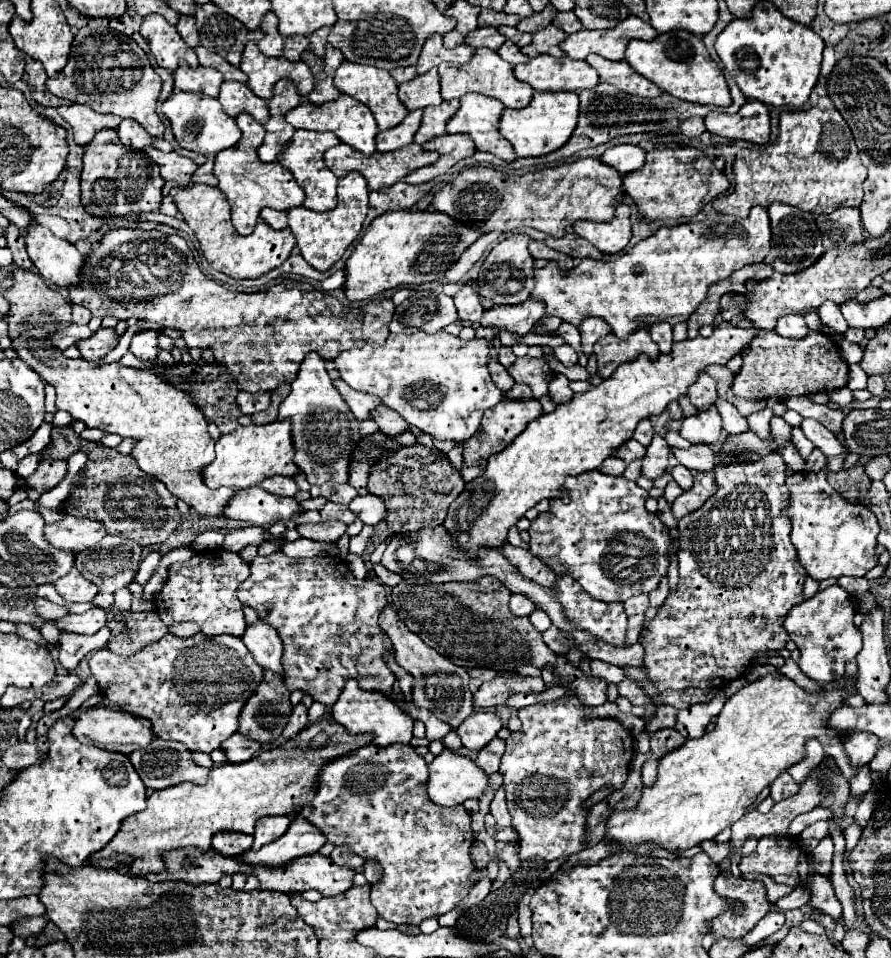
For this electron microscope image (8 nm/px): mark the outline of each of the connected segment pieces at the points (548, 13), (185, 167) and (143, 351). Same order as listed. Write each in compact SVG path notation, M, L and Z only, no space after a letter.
M547 5L543 11L533 13L531 17L521 19L521 23L517 25L517 29L519 29L519 31L527 31L527 33L535 33L535 31L547 27L547 25L553 21L555 15L557 15L557 9L555 9L553 5Z
M147 147L145 153L159 165L161 177L165 181L175 181L179 185L189 185L191 183L191 175L197 169L197 165L191 159L187 159L187 157L183 157L175 151L163 153L155 147Z
M141 331L141 333L135 333L131 337L131 343L129 343L129 351L139 357L139 359L155 359L157 357L157 351L159 351L159 345L157 345L157 333L155 331Z

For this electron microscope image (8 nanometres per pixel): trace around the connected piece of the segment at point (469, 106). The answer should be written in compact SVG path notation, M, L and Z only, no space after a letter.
M467 93L461 97L459 111L447 121L447 133L467 133L473 141L477 151L489 151L505 161L515 159L515 151L511 149L511 143L499 135L499 113L503 113L505 105L493 97L481 95L481 93Z

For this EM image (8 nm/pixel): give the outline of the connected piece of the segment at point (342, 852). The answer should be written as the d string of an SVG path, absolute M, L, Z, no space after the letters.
M335 847L329 857L331 857L337 865L351 867L351 869L363 869L363 865L365 865L365 861L363 861L359 855L351 853L347 847Z

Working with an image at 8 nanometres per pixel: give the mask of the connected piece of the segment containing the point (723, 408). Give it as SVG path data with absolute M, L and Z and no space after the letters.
M717 399L717 409L723 417L723 429L731 435L737 435L737 433L745 433L747 431L747 421L743 415L739 415L739 411L729 403L729 401L723 401L723 399Z

